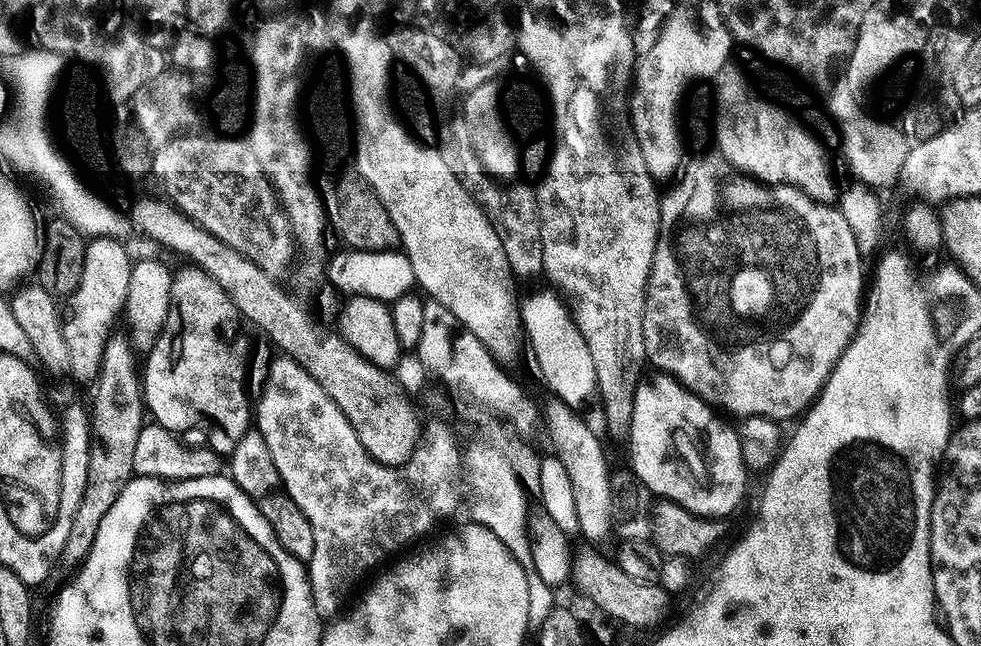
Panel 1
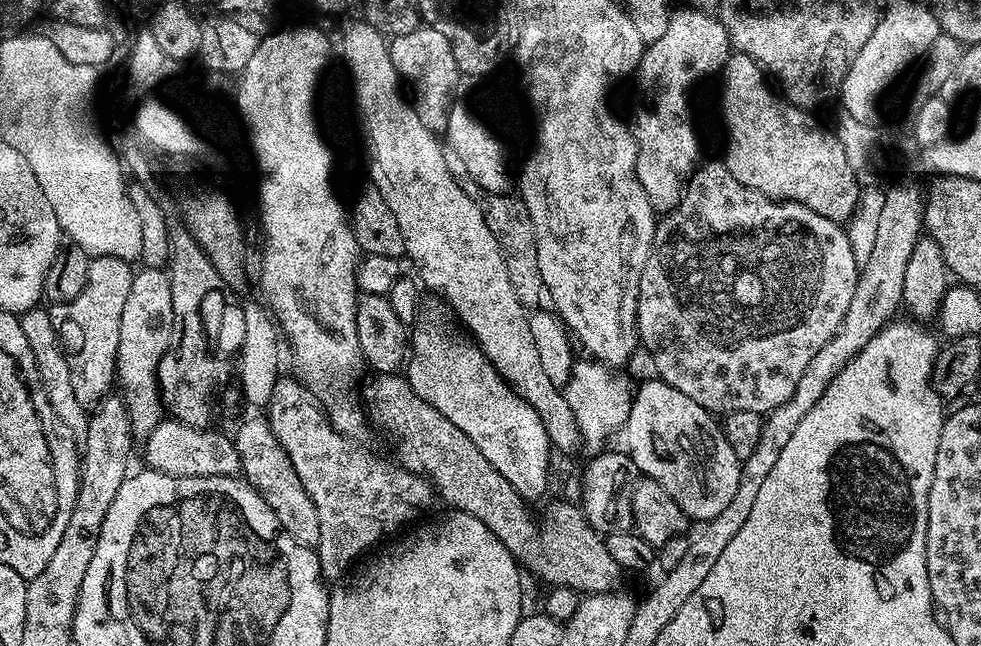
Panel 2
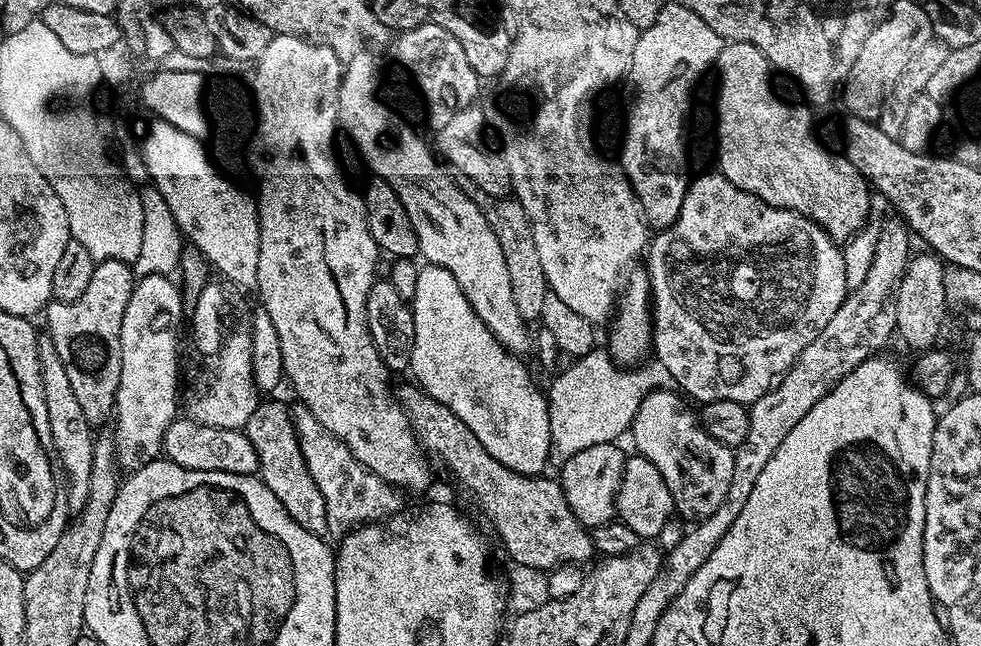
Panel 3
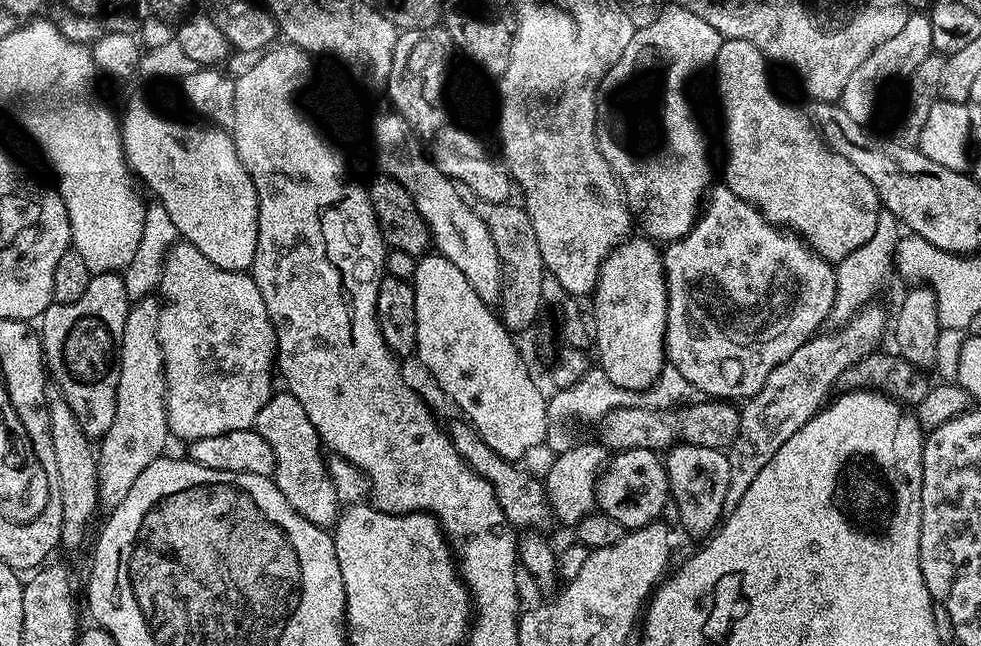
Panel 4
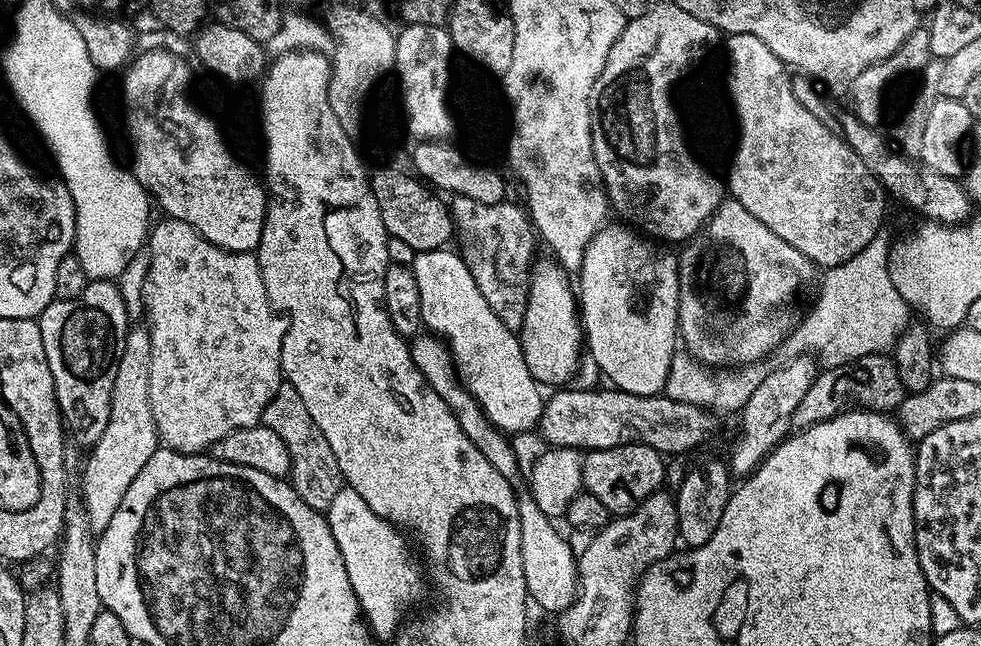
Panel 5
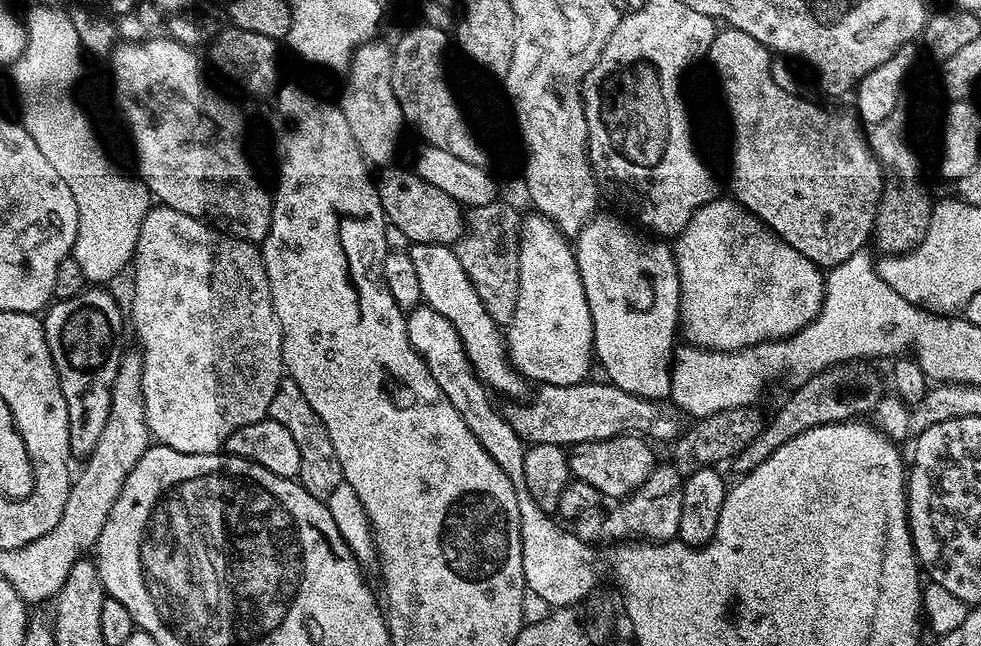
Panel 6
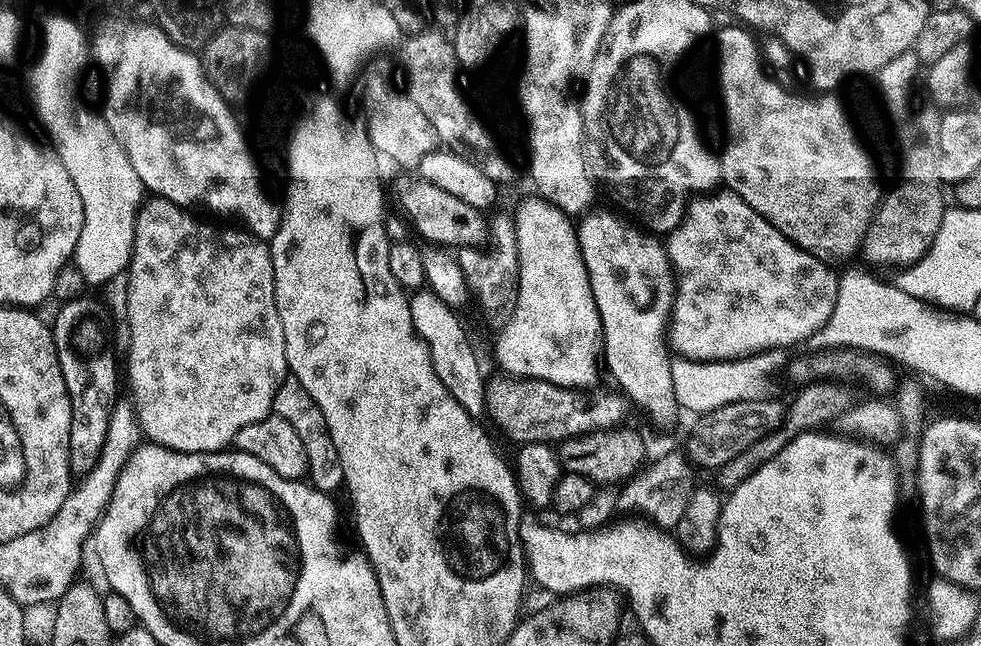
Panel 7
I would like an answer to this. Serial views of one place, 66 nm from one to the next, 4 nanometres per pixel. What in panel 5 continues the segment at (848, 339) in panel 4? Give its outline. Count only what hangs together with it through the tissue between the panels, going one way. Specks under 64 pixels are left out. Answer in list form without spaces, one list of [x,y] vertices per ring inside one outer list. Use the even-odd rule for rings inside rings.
[[[796,354],[792,360],[781,363],[764,376],[761,384],[750,395],[743,411],[739,413],[740,433],[732,444],[732,453],[726,456],[726,463],[733,477],[747,478],[756,471],[757,466],[772,454],[784,441],[792,428],[792,415],[798,410],[798,402],[806,398],[810,386],[818,375],[818,367],[811,355]]]

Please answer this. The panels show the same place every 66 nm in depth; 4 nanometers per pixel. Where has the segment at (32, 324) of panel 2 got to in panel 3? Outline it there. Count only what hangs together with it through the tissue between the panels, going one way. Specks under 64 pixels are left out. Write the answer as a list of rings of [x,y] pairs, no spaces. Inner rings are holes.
[[[47,334],[37,339],[36,358],[40,368],[40,396],[44,399],[44,416],[48,419],[48,432],[52,435],[50,448],[58,461],[63,483],[64,480],[68,483],[66,495],[69,513],[75,514],[82,510],[82,506],[86,506],[86,497],[90,494],[90,469],[94,466],[94,428],[86,422],[82,406],[70,387],[66,366],[62,366],[62,358],[58,358],[58,350],[54,350],[54,342]]]

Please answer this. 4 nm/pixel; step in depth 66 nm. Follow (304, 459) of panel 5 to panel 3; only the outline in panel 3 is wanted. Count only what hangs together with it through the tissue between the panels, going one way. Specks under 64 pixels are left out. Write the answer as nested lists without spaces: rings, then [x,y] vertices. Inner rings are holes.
[[[276,398],[265,399],[259,404],[254,410],[254,414],[250,414],[250,422],[246,422],[246,426],[242,430],[248,435],[258,454],[260,463],[258,475],[266,486],[270,486],[274,498],[278,498],[278,502],[282,502],[282,506],[286,508],[286,514],[290,514],[290,518],[294,518],[294,522],[298,522],[298,526],[317,534],[327,533],[326,502],[322,498],[322,492],[318,490],[318,486],[314,486],[314,478],[310,478],[310,470],[306,470],[306,462],[302,458],[302,450],[296,437],[296,427],[292,424],[289,405],[279,404],[278,401],[272,399]]]

